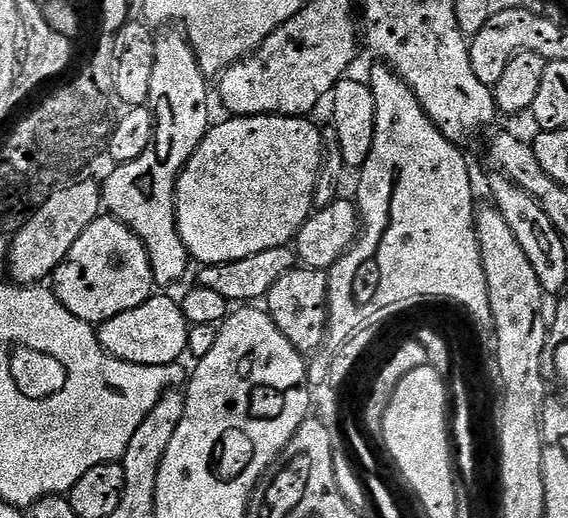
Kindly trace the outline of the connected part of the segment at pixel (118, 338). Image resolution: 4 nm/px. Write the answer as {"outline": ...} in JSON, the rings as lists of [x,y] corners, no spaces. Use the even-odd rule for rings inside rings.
{"outline":[[[155,293],[143,301],[139,309],[127,309],[127,313],[119,313],[119,317],[111,317],[111,321],[100,324],[97,336],[105,352],[119,357],[119,361],[169,367],[182,358],[181,354],[184,356],[188,352],[190,326],[176,298]]]}

